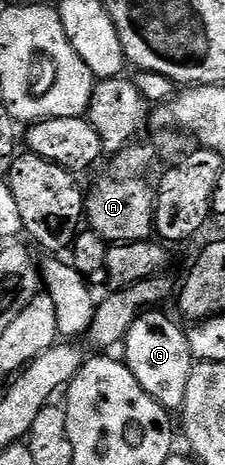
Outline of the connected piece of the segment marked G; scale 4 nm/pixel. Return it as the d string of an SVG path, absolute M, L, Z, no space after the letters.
M144 312L128 328L124 349L126 367L136 376L140 388L152 396L165 410L181 411L184 392L188 388L188 376L196 363L188 352L186 330L178 327L172 319L162 312Z

